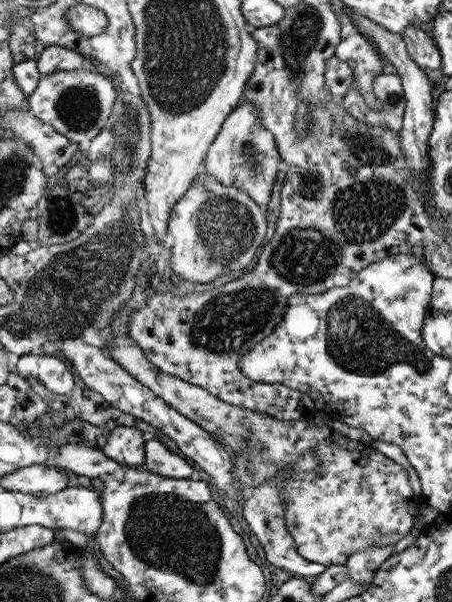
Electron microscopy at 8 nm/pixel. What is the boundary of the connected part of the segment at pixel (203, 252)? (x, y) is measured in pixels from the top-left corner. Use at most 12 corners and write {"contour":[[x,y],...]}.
{"contour":[[201,171],[171,211],[171,268],[205,282],[243,268],[265,212]]}

